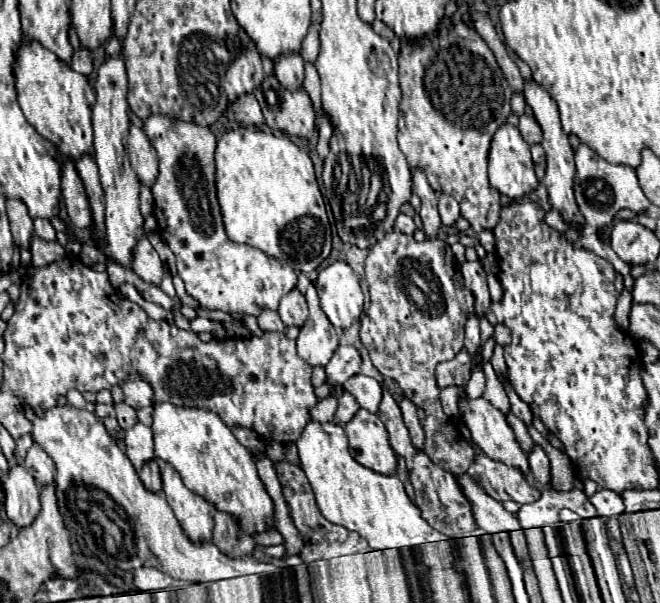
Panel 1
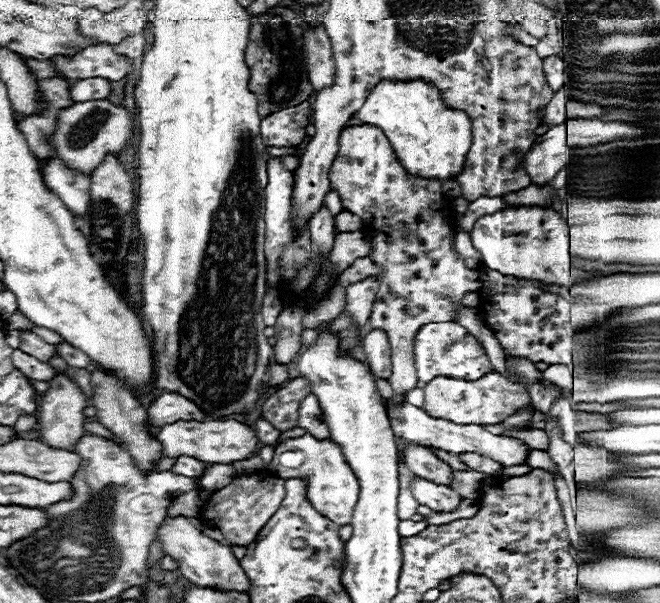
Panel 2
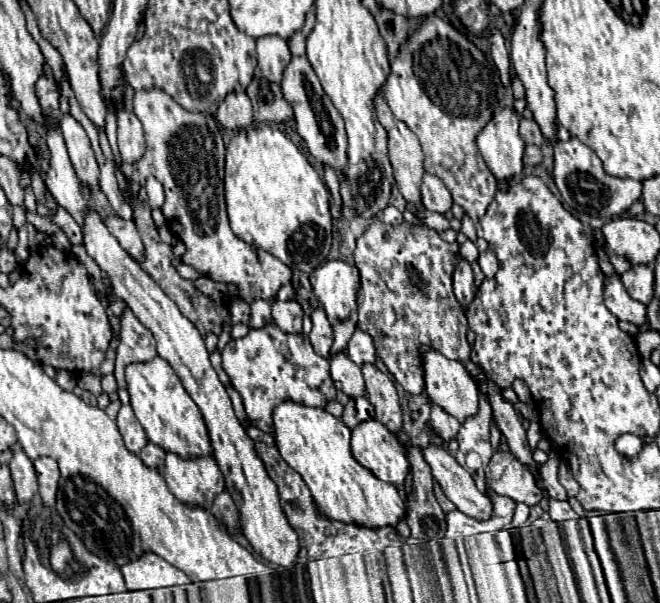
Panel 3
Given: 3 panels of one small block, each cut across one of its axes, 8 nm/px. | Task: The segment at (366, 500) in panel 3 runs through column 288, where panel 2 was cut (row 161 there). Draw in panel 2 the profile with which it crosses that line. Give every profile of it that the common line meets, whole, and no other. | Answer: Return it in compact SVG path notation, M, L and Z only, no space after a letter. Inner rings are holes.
M380 82L368 96L366 104L356 112L362 124L378 126L390 140L408 174L420 178L450 180L464 170L466 154L472 146L472 120L462 110L444 106L432 84L416 82Z

